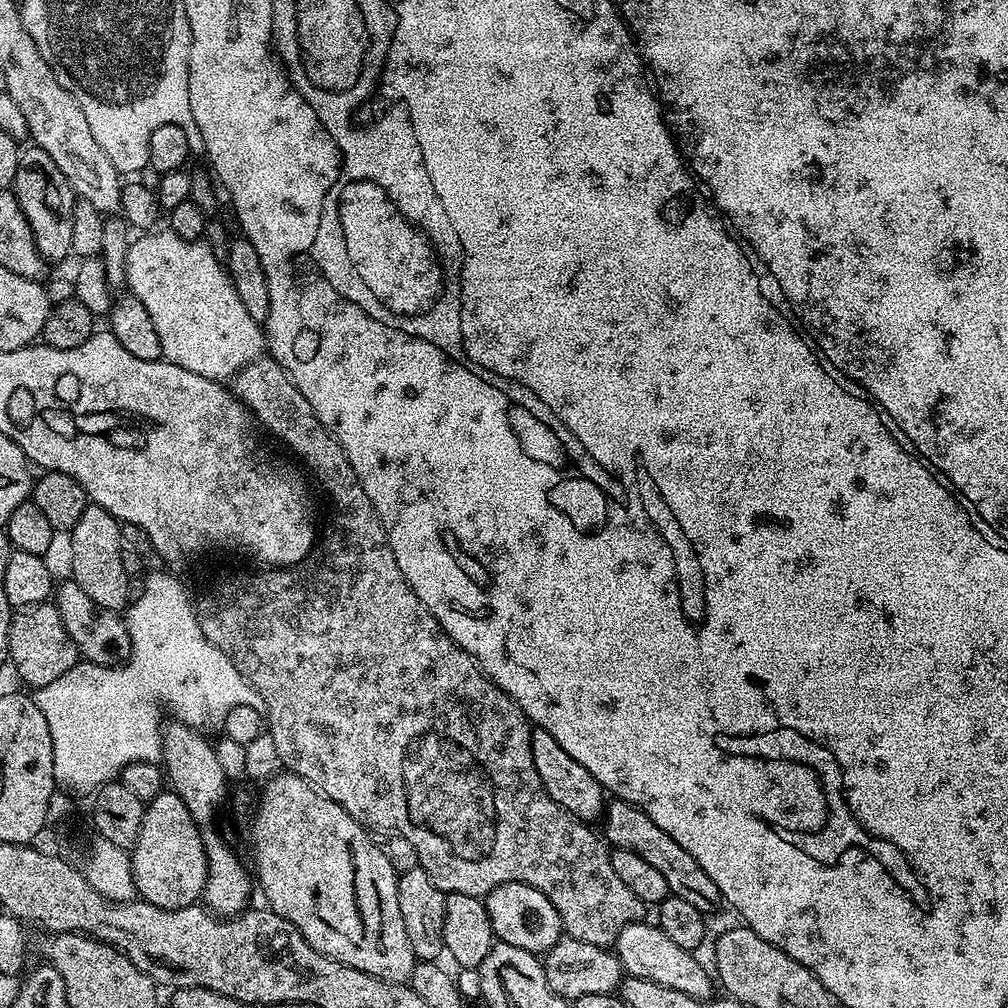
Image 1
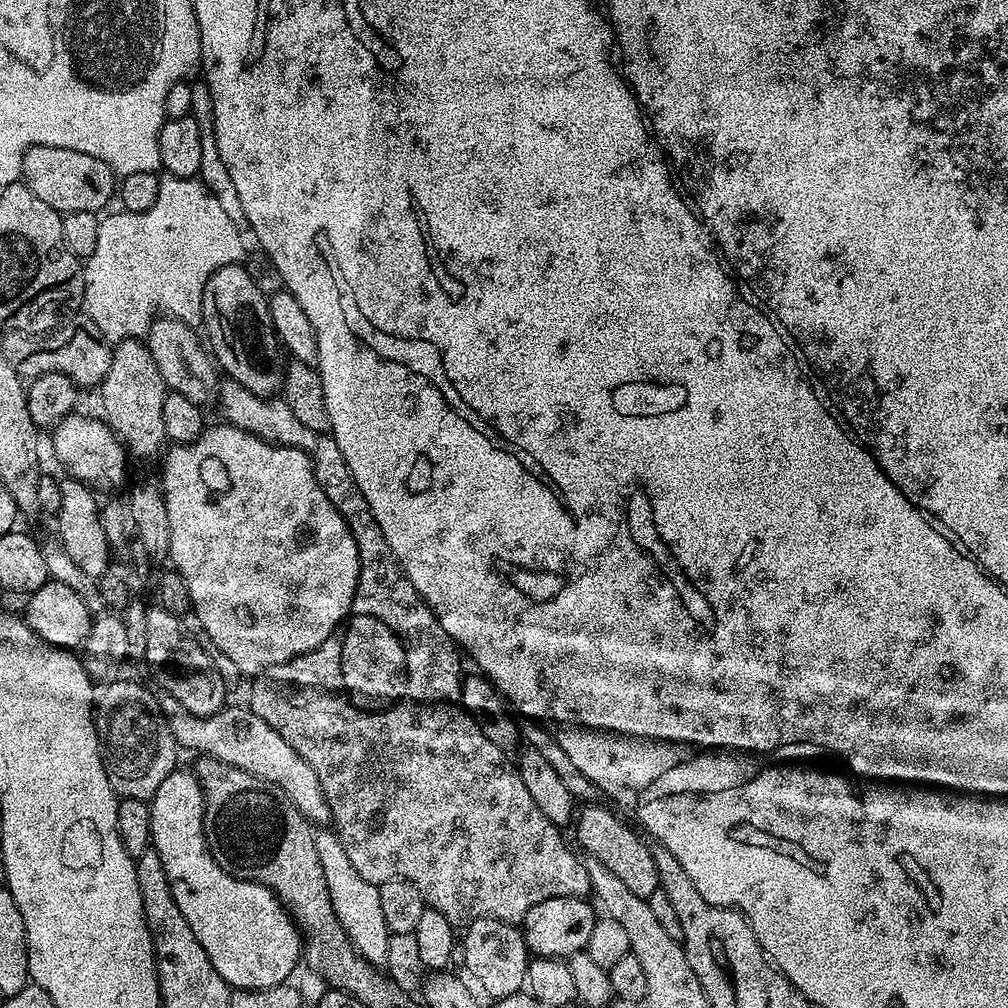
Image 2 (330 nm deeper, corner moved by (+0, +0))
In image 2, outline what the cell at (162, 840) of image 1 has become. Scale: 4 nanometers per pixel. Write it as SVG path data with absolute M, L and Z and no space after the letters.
M177 770L171 772L158 786L150 801L151 848L162 858L166 878L170 882L170 894L182 910L182 918L190 922L194 938L202 942L202 950L214 962L214 970L228 983L232 990L266 990L278 986L289 979L288 976L302 960L302 937L296 923L292 921L284 905L276 899L270 889L261 884L236 880L214 858L204 837L204 791L200 789L200 779L195 771Z

